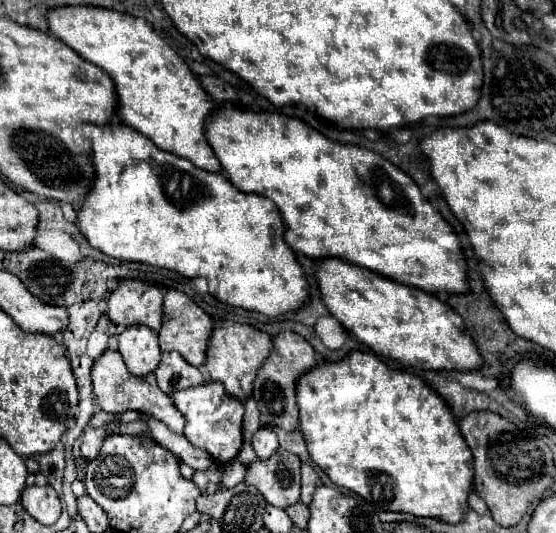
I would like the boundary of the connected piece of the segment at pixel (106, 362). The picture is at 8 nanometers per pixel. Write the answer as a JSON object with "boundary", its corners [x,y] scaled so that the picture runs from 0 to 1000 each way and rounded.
{"boundary":[[[191,657],[165,687],[165,717],[169,717],[169,739],[176,743],[180,765],[187,773],[201,773],[201,777],[219,777],[227,769],[248,769],[259,777],[277,780],[281,788],[295,792],[309,811],[327,811],[335,788],[331,780],[320,773],[320,765],[313,765],[313,754],[302,739],[295,739],[284,720],[281,720],[281,705],[266,702],[266,705],[241,705],[230,698],[216,660],[205,657]]]}

